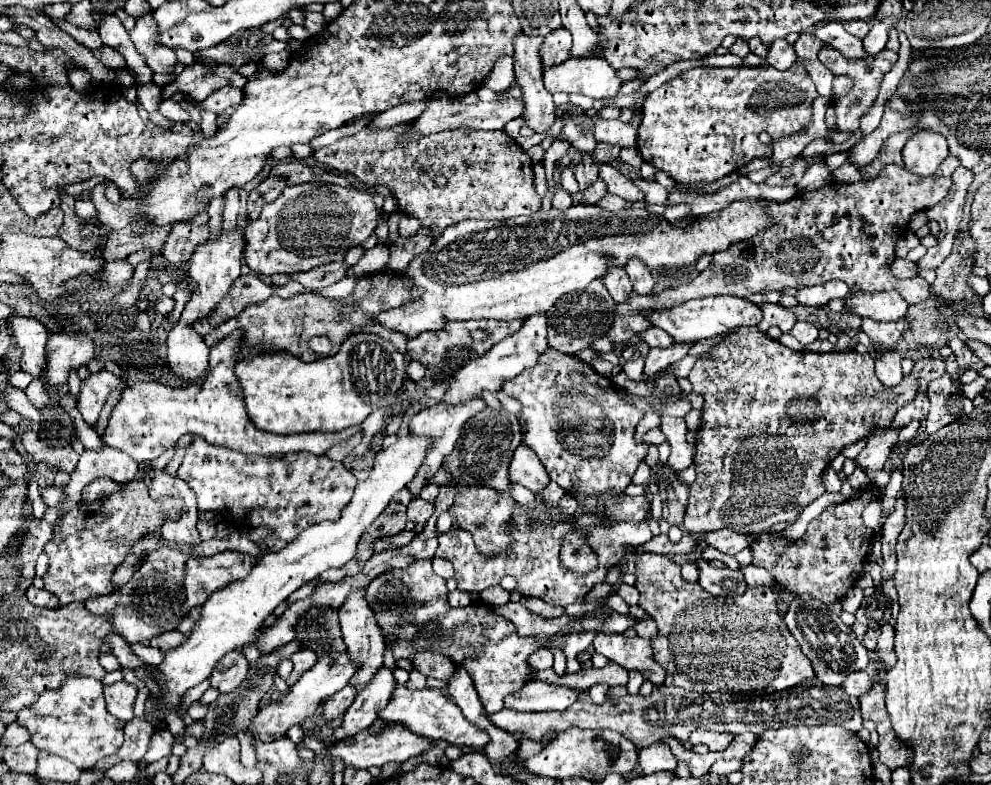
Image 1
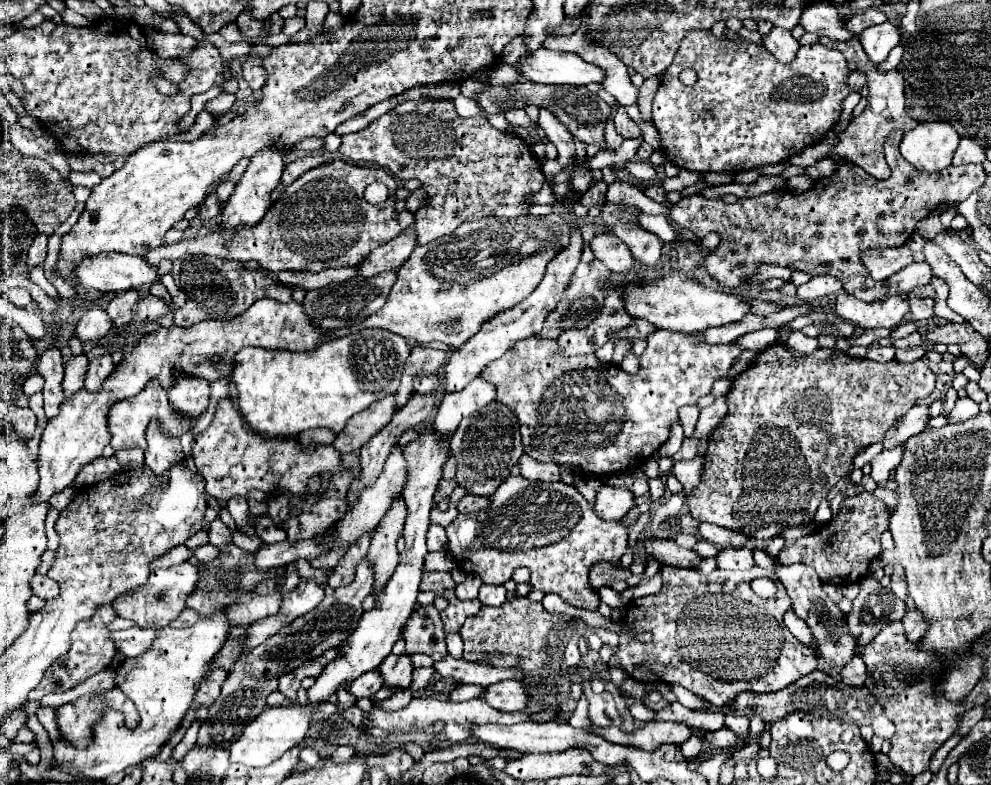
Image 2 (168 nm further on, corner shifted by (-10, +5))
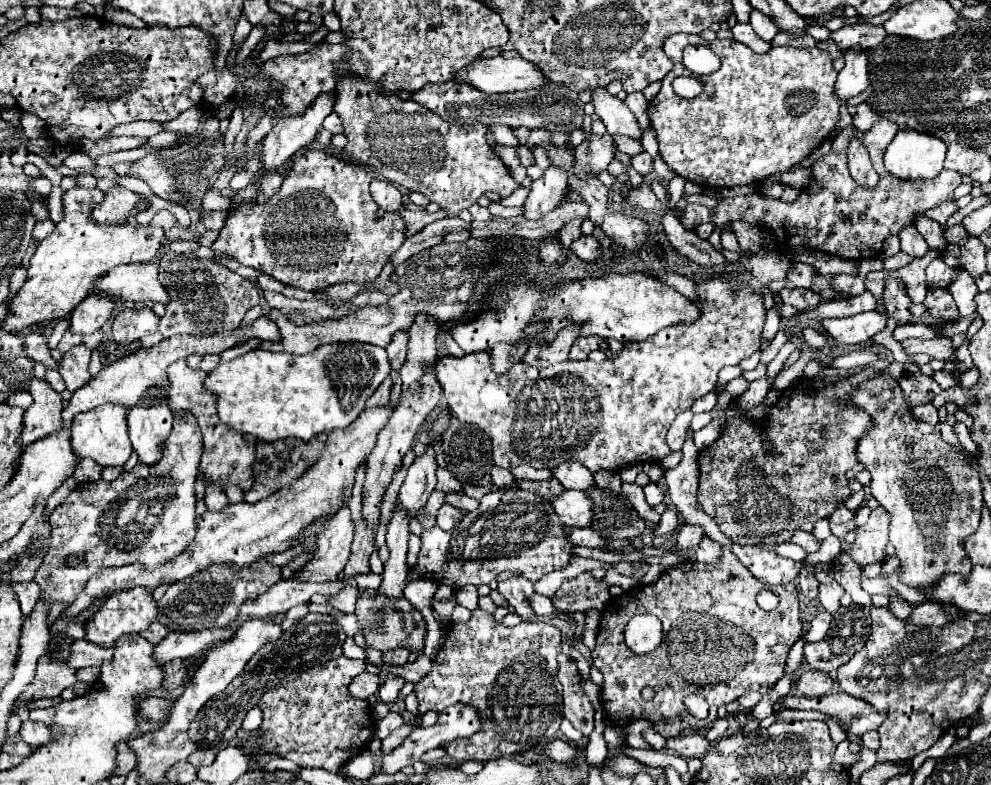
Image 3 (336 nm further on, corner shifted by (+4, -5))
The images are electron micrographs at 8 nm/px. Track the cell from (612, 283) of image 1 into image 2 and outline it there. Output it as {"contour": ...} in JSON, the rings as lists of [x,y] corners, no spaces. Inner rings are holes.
{"contour":[[[610,232],[594,236],[594,240],[590,242],[590,248],[592,248],[594,256],[600,262],[604,262],[612,272],[626,274],[626,272],[630,272],[630,268],[634,264],[634,258],[632,258],[628,246]]]}

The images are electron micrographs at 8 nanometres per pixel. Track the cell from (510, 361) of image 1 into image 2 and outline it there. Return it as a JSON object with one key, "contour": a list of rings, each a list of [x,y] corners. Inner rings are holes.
{"contour":[[[474,378],[460,392],[444,394],[432,424],[436,436],[450,440],[456,434],[462,418],[472,416],[474,412],[484,408],[484,404],[490,404],[490,402],[492,402],[492,384],[480,378]]]}

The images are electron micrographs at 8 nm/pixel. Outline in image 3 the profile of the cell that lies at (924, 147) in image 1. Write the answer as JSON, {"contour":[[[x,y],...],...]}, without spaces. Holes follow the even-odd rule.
{"contour":[[[900,130],[888,144],[884,166],[898,178],[934,178],[942,172],[946,144],[916,130]]]}

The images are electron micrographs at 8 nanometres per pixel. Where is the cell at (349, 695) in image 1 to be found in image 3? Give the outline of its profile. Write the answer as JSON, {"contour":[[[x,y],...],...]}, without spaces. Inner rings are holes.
{"contour":[[[362,672],[362,674],[358,674],[358,676],[350,682],[348,690],[350,690],[352,698],[368,700],[370,696],[376,694],[378,686],[380,686],[380,678],[378,678],[376,674],[372,674],[372,672]]]}

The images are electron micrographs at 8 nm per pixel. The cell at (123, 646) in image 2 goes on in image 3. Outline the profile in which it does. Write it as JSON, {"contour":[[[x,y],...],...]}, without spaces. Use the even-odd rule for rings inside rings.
{"contour":[[[76,640],[70,646],[68,664],[80,670],[80,668],[86,668],[86,666],[102,666],[104,662],[110,662],[110,658],[114,658],[114,648],[94,646],[92,642]]]}

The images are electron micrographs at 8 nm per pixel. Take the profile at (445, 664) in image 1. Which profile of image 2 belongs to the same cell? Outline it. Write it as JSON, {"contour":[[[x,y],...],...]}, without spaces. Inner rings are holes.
{"contour":[[[434,604],[420,606],[404,626],[402,636],[406,640],[406,650],[410,654],[416,652],[428,654],[432,660],[440,660],[446,656],[444,652],[446,632],[444,632],[440,612],[436,610]]]}

